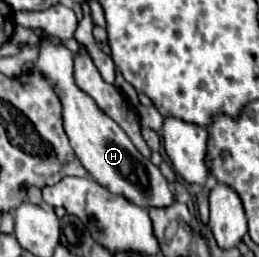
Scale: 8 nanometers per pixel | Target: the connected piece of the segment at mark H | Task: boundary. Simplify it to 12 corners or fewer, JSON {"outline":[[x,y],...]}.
{"outline":[[41,37],[35,69],[61,101],[71,147],[97,183],[167,207],[161,171],[73,79],[73,53]]}

